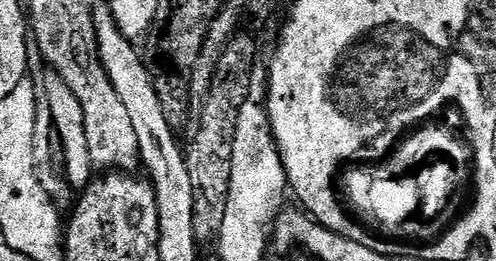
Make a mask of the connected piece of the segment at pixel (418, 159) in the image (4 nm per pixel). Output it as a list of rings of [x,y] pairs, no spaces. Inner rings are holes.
[[[417,128],[411,135],[405,136],[385,161],[380,161],[377,165],[357,164],[352,167],[357,169],[347,170],[349,173],[344,185],[348,188],[348,197],[352,200],[353,207],[373,230],[389,239],[403,239],[408,243],[431,243],[461,216],[465,208],[466,198],[474,181],[474,165],[470,160],[469,146],[467,149],[462,142],[456,141],[454,134],[447,133],[444,129],[428,128]]]

